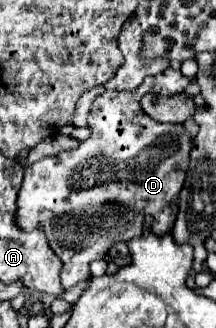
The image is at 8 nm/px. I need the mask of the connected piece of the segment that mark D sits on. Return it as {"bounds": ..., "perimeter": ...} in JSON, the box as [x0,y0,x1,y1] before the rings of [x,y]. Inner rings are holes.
{"bounds":[16,67,194,289],"perimeter":[[[168,67],[158,75],[146,77],[136,91],[104,91],[94,99],[92,111],[88,115],[88,139],[84,139],[76,149],[66,149],[58,155],[44,157],[24,169],[24,181],[16,199],[16,225],[22,231],[34,231],[36,227],[40,227],[46,233],[52,251],[64,263],[62,283],[66,289],[72,289],[80,281],[88,279],[90,263],[96,259],[104,259],[114,243],[128,243],[130,239],[140,237],[146,217],[152,217],[150,229],[154,235],[166,235],[174,227],[174,219],[178,213],[178,195],[184,185],[194,139],[182,125],[158,123],[150,119],[142,111],[140,99],[146,93],[182,93],[190,81],[192,79],[184,77],[182,71],[174,71]]]}

